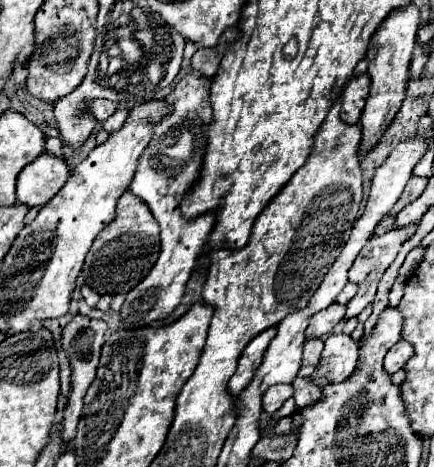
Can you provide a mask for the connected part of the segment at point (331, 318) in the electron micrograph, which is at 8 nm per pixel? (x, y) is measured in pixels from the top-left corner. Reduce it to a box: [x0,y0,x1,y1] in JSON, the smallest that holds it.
[306,303,346,339]

